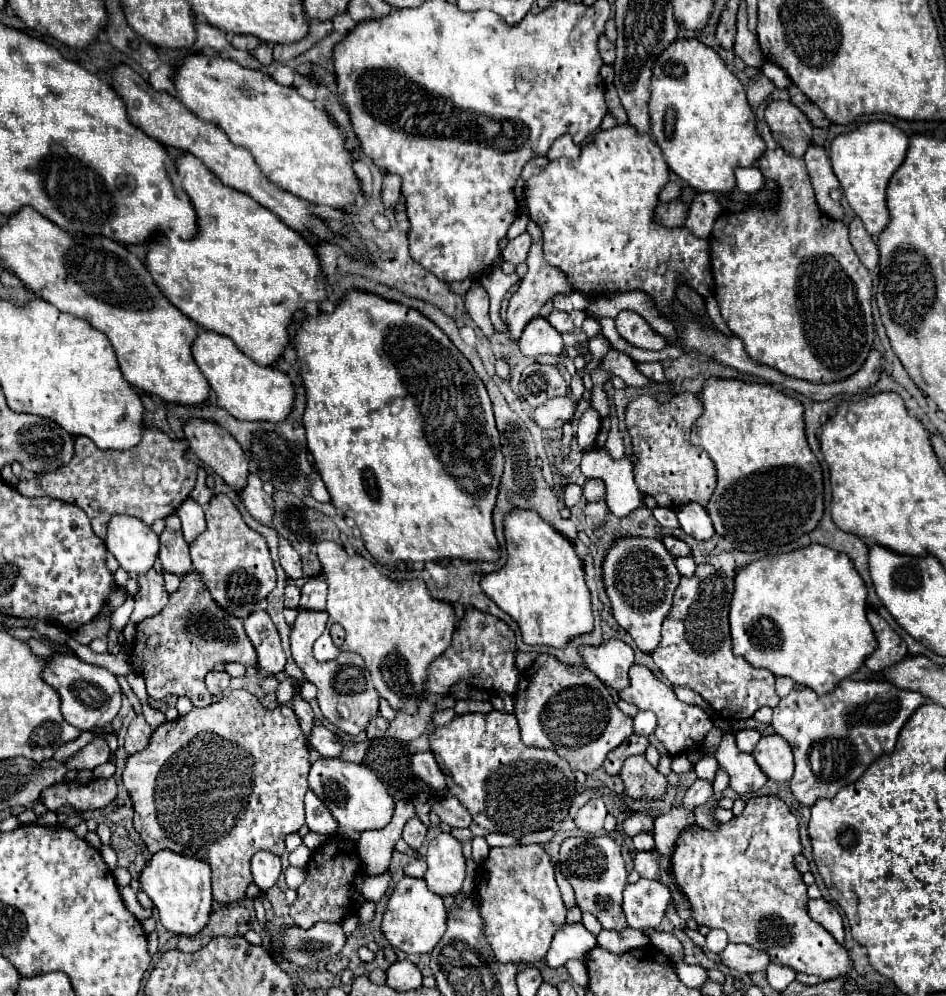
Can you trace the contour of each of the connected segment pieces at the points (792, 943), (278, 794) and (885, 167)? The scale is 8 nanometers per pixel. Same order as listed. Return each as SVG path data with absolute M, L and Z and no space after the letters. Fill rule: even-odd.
M754 796L746 802L746 808L740 816L720 824L716 830L706 830L700 826L682 830L672 848L670 874L684 896L688 896L696 926L720 928L728 934L730 942L742 942L762 950L774 964L788 966L794 972L814 974L822 980L832 980L848 974L852 970L852 960L848 952L808 916L806 904L810 898L802 880L802 872L798 872L794 866L794 858L798 854L802 854L802 842L796 816L778 796Z
M234 690L228 696L224 696L222 700L214 700L206 708L192 708L190 714L178 716L174 722L164 722L162 726L158 726L154 730L148 746L142 752L128 756L128 762L126 762L126 768L122 774L122 782L124 782L124 786L132 798L132 804L134 804L134 828L140 834L140 838L146 844L150 854L158 852L160 848L168 848L182 856L198 858L198 860L204 860L206 864L210 864L214 902L224 904L224 906L234 904L234 902L246 898L246 888L250 884L250 858L254 856L254 852L268 850L268 852L274 852L276 856L282 856L286 852L284 838L292 832L298 832L300 826L304 826L304 820L306 820L304 818L304 796L308 792L308 770L310 770L308 756L310 754L306 748L306 740L302 736L302 728L300 728L296 714L290 706L278 706L274 710L266 710L260 706L256 696L252 696L250 692Z
M866 122L848 134L838 134L830 146L830 160L834 174L846 194L850 208L862 220L868 234L878 236L888 224L886 186L890 176L904 162L908 150L908 136L890 122Z

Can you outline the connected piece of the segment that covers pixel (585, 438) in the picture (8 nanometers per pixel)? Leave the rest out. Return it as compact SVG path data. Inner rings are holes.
M586 410L580 420L578 420L578 430L576 430L576 442L580 448L590 448L592 442L596 440L596 434L600 430L600 416L594 410Z

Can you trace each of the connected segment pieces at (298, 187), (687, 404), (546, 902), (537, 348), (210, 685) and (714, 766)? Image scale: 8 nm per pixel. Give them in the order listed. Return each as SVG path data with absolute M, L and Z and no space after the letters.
M202 52L188 56L184 64L176 66L172 82L180 104L184 104L202 122L210 122L222 128L234 146L252 152L262 174L278 184L282 190L288 190L312 204L326 204L330 208L352 206L356 196L362 194L358 178L352 172L352 154L346 150L344 138L340 136L338 128L328 120L324 110L302 98L292 86L280 86L268 74L244 68L230 58L208 56Z
M690 392L676 394L668 404L658 404L652 396L636 396L626 406L626 428L632 438L632 452L636 456L634 480L638 484L638 490L642 494L654 496L658 506L672 508L672 510L684 506L686 502L698 502L704 506L716 488L714 462L710 460L710 456L706 452L694 450L694 446L690 444L690 428L698 420L700 414L702 414L702 404L700 404L698 396L694 396Z
M540 844L492 848L478 872L476 894L486 922L486 936L500 962L534 966L544 960L554 932L566 922L566 906L556 886L552 860Z
M536 316L530 320L530 324L522 330L522 336L518 338L518 348L524 356L540 356L540 354L554 354L558 356L564 348L562 334L550 326L548 320Z
M212 670L208 676L206 676L206 688L210 694L222 694L226 688L228 688L228 682L230 682L230 676L224 672L224 670Z
M702 756L696 764L694 764L694 770L698 774L698 778L704 778L704 780L714 780L714 774L718 770L718 762L714 756Z

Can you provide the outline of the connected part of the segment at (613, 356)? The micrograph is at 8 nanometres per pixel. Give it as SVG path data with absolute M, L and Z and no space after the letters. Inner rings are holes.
M610 350L606 354L606 358L602 360L600 368L604 372L610 372L612 376L620 376L628 386L638 386L640 388L640 386L650 384L650 378L646 378L642 372L638 372L634 362L626 354L620 354L616 350Z

